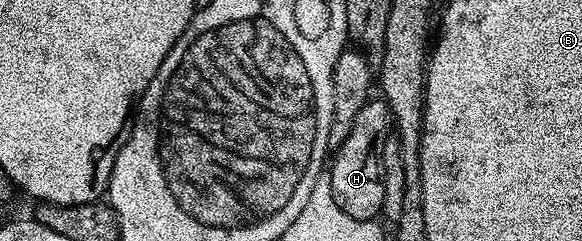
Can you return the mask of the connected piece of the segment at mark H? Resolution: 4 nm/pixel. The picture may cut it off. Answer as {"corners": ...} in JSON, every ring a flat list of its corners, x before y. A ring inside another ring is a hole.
{"corners":[[380,96,371,97,360,108,352,129,344,136,344,144,333,151,328,166,332,196,348,216,356,220,374,220,382,213,384,204,384,180,382,179,382,153,384,140,391,137,392,123,388,104],[334,162,334,163,333,163]]}

